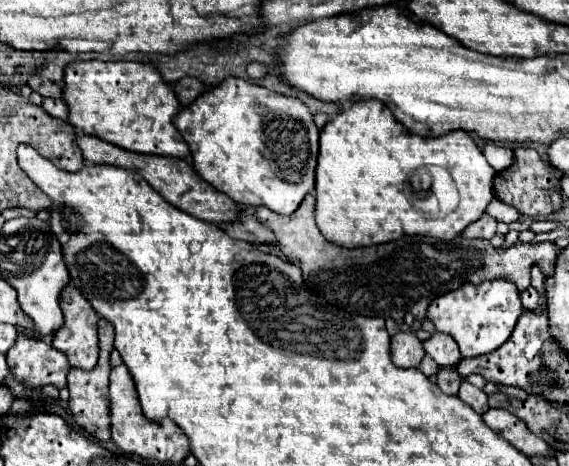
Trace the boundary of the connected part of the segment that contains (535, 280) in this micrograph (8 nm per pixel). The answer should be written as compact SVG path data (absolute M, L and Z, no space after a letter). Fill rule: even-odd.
M536 266L536 268L532 268L532 286L540 292L540 296L542 296L542 302L540 302L540 306L534 310L536 314L538 312L542 312L544 310L544 306L546 306L546 286L544 286L544 274L540 272L540 268Z

